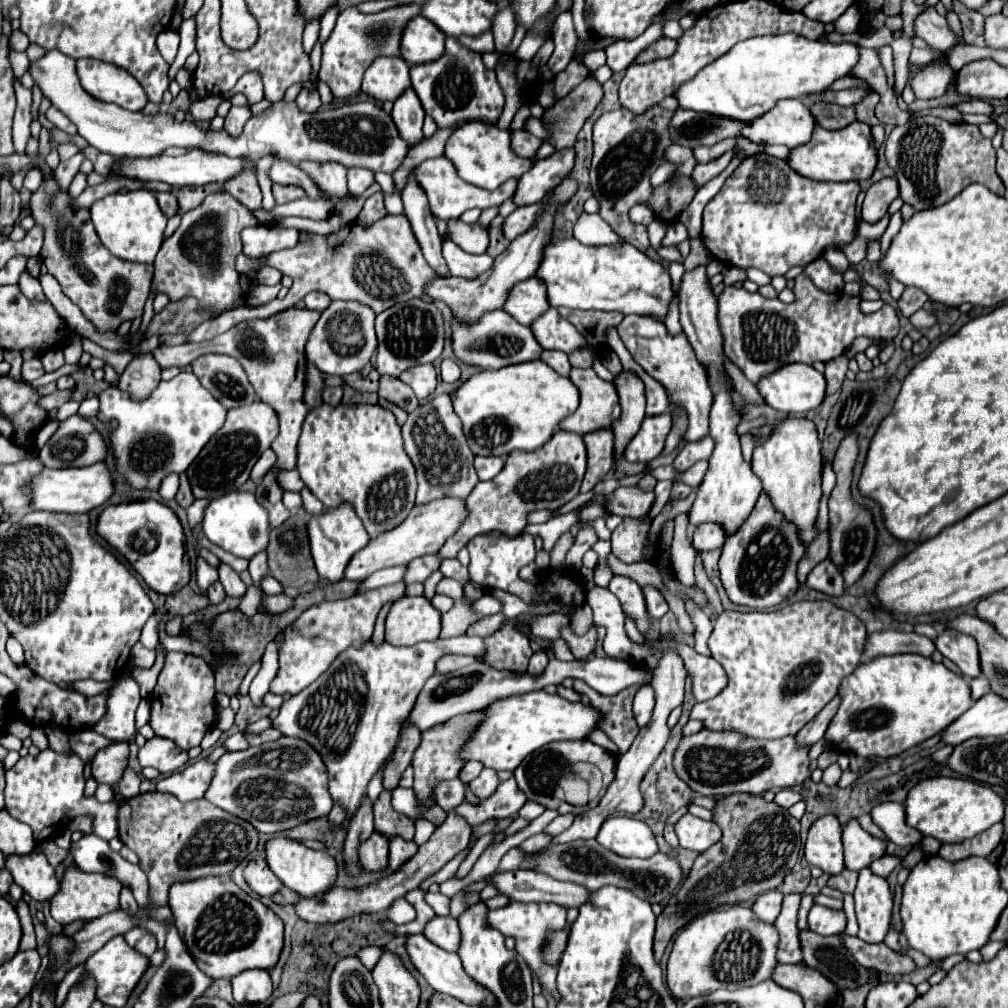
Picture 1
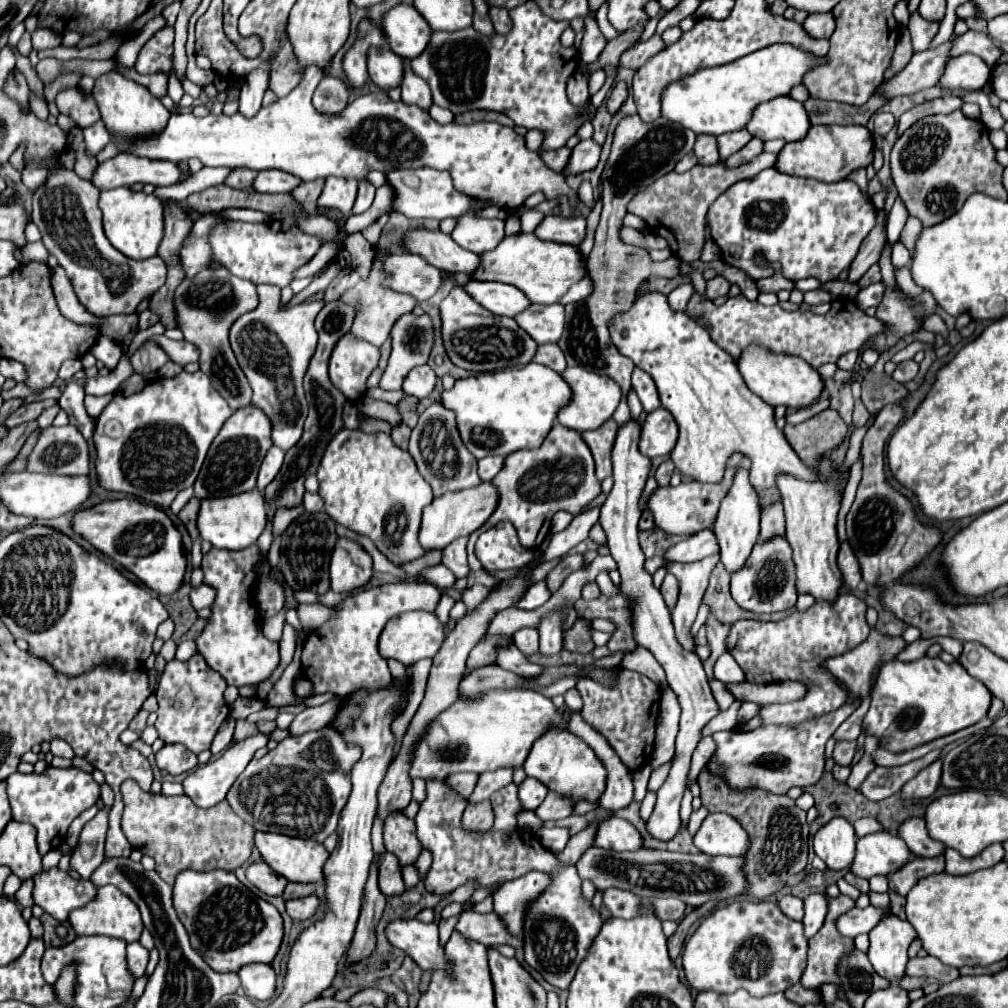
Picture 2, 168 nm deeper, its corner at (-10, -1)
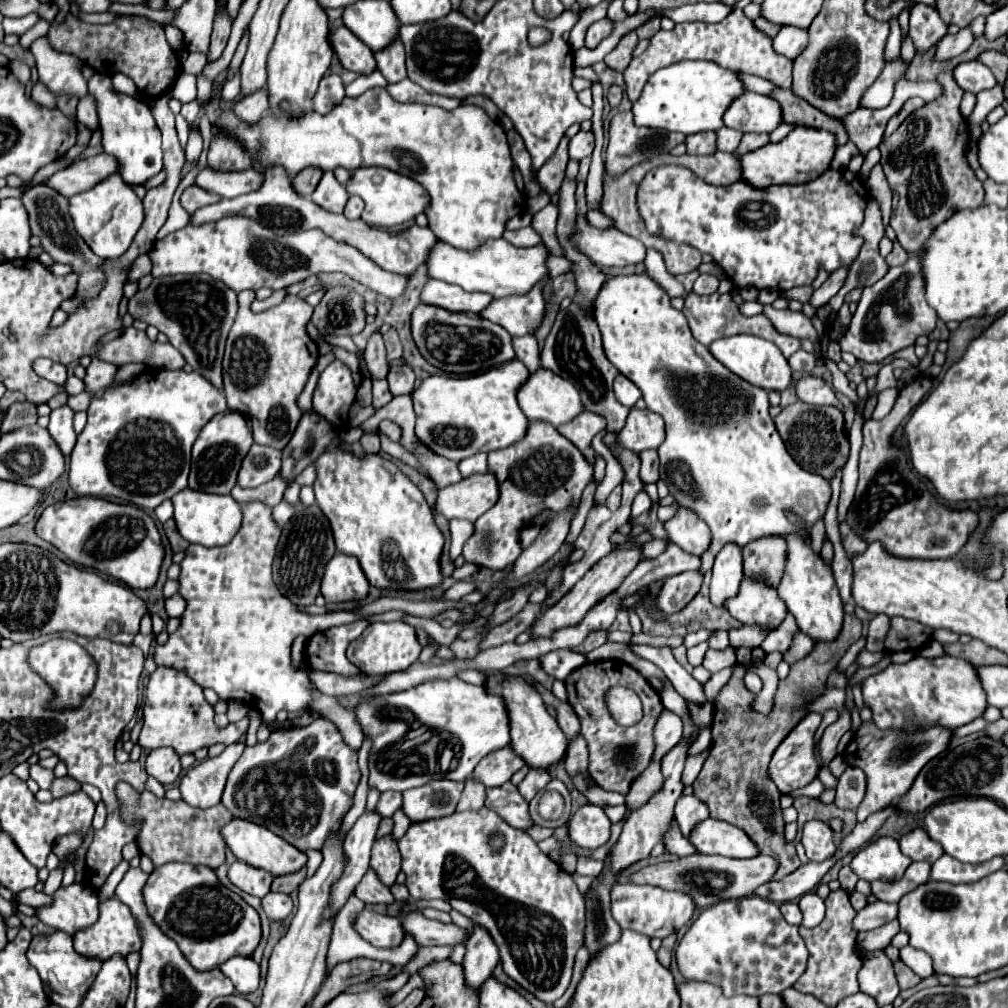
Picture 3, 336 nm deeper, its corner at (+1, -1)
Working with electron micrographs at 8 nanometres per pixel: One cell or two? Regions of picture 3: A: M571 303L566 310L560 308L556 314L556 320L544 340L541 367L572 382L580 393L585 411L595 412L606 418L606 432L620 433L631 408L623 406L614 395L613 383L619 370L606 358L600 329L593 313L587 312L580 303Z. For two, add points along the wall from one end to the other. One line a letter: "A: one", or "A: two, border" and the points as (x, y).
A: one

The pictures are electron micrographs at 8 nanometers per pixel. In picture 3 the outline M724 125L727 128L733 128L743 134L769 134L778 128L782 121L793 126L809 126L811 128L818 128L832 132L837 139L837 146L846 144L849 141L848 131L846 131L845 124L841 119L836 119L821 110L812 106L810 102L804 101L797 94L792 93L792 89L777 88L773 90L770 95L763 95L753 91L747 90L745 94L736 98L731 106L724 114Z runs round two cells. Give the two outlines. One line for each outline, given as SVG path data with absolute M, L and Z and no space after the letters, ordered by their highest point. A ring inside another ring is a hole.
M777 88L770 94L782 107L782 118L786 124L793 126L809 126L832 132L837 139L837 146L849 141L848 131L841 119L836 119L812 106L810 102L804 101L792 89Z
M747 90L724 114L724 125L743 134L769 134L782 124L782 107L770 95Z

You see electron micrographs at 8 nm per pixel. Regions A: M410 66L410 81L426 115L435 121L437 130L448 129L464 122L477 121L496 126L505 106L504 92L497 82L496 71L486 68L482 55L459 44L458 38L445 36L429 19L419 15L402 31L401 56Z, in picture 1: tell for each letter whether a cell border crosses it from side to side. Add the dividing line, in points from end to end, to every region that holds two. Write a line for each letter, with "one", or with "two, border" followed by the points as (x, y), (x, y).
A: two, border (447, 36), (444, 42), (444, 52), (436, 60), (410, 66)

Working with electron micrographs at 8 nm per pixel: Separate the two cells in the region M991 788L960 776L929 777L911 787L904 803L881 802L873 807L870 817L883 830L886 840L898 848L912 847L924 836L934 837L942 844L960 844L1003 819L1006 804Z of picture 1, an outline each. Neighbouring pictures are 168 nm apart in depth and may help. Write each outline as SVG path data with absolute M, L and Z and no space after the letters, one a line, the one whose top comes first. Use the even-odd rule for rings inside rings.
M936 776L922 779L911 787L904 804L906 822L925 837L934 837L940 843L960 844L992 825L1000 823L1006 804L989 784L964 777Z
M881 802L873 807L870 817L883 830L886 840L898 848L912 847L924 837L907 824L902 802Z

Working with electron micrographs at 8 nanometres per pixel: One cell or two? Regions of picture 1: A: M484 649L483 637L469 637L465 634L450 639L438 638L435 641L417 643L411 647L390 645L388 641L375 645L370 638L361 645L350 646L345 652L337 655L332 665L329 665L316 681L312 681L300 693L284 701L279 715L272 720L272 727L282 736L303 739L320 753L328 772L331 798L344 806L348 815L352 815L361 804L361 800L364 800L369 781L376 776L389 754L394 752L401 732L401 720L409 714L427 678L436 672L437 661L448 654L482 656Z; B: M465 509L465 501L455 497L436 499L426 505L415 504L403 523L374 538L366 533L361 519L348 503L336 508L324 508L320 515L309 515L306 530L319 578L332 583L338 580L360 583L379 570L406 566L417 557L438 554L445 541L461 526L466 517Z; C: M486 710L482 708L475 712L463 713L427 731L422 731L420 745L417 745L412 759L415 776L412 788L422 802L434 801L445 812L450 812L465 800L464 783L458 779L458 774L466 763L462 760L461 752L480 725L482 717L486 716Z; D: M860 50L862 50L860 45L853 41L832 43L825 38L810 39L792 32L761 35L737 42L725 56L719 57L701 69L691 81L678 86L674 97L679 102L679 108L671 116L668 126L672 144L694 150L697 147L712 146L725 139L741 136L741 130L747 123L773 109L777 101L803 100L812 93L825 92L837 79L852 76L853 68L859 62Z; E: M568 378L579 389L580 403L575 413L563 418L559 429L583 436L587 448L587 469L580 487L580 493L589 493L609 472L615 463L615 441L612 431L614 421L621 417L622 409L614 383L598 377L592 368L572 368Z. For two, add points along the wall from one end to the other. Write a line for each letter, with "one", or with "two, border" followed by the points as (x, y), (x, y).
A: one
B: two, border (371, 538), (348, 561), (341, 577), (342, 579)
C: two, border (457, 778), (439, 780), (431, 788), (433, 800)
D: two, border (679, 108), (708, 112), (711, 115), (728, 116), (731, 119), (746, 123)
E: two, border (611, 429), (599, 428), (596, 431), (581, 435)

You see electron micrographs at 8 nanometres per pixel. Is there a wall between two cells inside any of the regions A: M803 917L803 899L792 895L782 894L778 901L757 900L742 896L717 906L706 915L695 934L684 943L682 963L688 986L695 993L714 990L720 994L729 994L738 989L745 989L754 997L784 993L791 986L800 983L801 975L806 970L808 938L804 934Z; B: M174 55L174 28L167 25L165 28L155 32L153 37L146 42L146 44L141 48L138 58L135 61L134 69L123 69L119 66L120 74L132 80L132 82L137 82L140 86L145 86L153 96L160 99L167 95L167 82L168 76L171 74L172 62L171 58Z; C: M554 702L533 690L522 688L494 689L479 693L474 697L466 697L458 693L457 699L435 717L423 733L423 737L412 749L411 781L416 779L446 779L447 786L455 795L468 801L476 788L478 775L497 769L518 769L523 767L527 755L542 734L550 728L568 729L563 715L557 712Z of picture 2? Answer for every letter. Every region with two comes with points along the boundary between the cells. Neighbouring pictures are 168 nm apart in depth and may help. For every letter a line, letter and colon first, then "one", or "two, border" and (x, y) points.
A: two, border (778, 901), (778, 907), (788, 917), (801, 921)
B: two, border (133, 69), (142, 74), (161, 72), (167, 76)
C: two, border (478, 774), (470, 771), (460, 771), (451, 773), (446, 779)

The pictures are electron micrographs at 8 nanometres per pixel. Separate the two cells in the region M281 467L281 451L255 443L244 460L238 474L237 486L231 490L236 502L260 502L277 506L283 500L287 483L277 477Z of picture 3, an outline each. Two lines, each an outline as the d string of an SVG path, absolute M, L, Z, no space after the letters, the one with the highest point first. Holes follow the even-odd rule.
M255 443L242 461L237 485L244 489L256 488L277 477L280 467L281 451Z
M274 477L271 481L253 489L244 489L240 485L234 486L229 496L232 496L240 505L250 502L260 502L261 504L265 504L265 506L273 507L283 500L286 487L287 483L283 479Z

